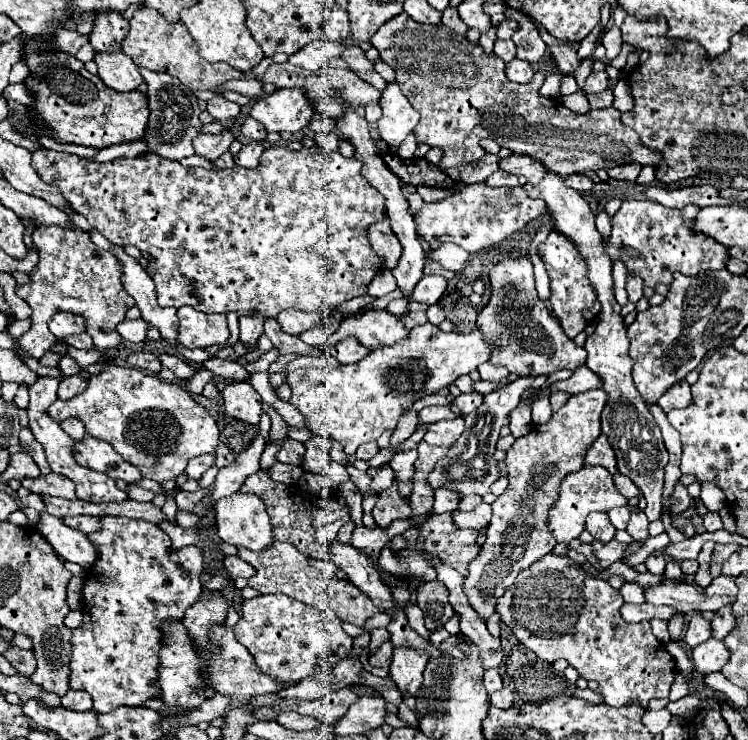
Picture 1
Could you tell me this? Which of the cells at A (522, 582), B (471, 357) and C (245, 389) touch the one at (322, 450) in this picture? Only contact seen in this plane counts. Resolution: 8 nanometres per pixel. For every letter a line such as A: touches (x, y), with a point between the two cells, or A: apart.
A: apart
B: touches (322, 435)
C: apart

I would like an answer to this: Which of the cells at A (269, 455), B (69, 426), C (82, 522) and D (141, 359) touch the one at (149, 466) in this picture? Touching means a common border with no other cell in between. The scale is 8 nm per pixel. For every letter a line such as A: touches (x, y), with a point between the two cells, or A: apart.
A: apart
B: touches (84, 424)
C: apart
D: touches (143, 370)

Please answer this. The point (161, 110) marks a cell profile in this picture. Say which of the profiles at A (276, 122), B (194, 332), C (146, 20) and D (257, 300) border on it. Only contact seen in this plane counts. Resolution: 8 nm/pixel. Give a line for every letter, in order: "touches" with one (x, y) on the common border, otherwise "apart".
A: apart
B: apart
C: touches (170, 75)
D: touches (162, 156)

